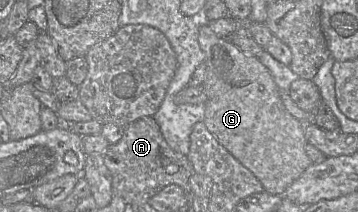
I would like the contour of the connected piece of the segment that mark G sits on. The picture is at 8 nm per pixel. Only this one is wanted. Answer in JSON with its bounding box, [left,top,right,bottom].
[198,21,312,196]

